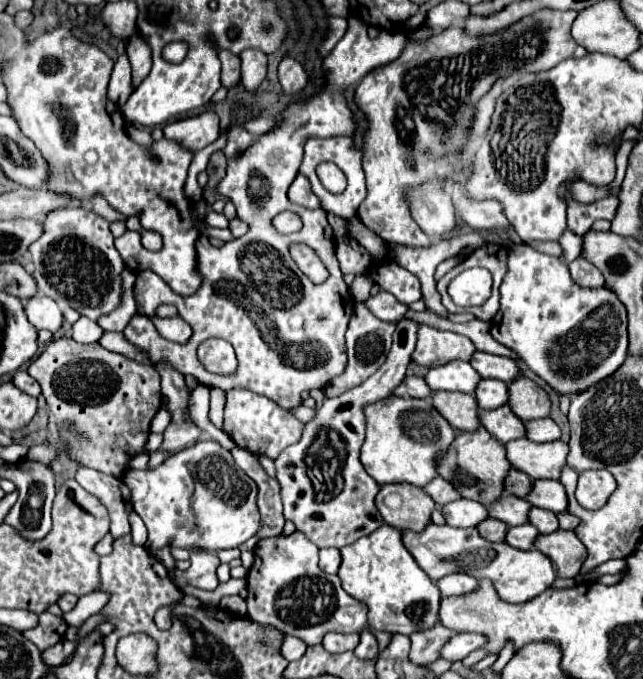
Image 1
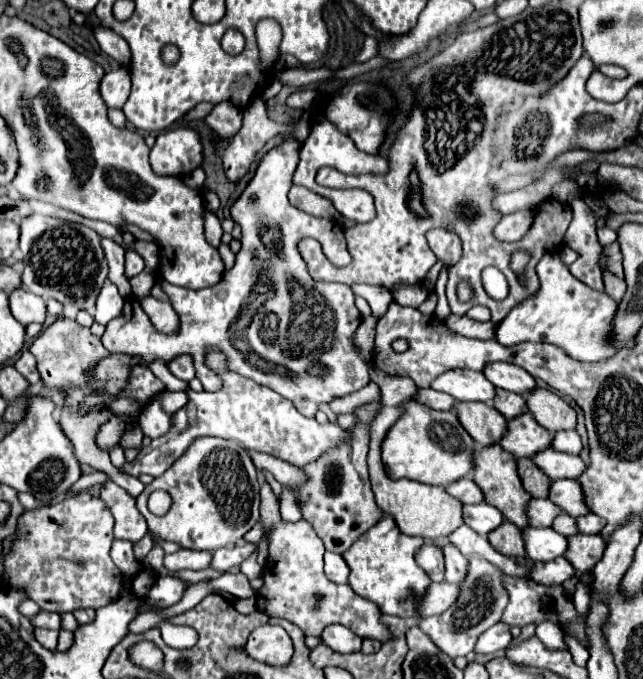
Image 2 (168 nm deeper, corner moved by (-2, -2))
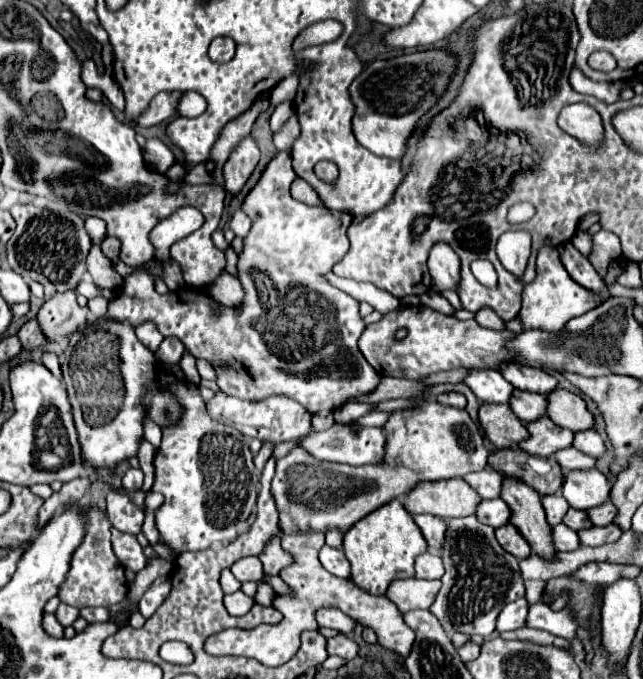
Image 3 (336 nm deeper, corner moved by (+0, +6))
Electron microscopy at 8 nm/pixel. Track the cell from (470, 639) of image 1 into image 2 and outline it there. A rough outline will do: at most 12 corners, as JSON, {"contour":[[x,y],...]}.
{"contour":[[502,622],[480,634],[474,652],[492,654],[512,640]]}

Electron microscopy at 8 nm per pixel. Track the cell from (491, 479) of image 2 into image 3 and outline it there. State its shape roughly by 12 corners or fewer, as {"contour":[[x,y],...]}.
{"contour":[[506,476],[502,500],[532,552],[554,558],[538,492]]}

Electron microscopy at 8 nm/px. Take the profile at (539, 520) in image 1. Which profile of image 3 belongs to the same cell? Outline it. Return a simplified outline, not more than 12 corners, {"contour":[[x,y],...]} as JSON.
{"contour":[[570,508],[564,524],[572,530],[590,528],[588,512]]}

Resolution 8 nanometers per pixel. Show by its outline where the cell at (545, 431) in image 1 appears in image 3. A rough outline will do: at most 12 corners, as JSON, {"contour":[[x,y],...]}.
{"contour":[[596,430],[578,432],[574,448],[600,458],[606,452]]}

